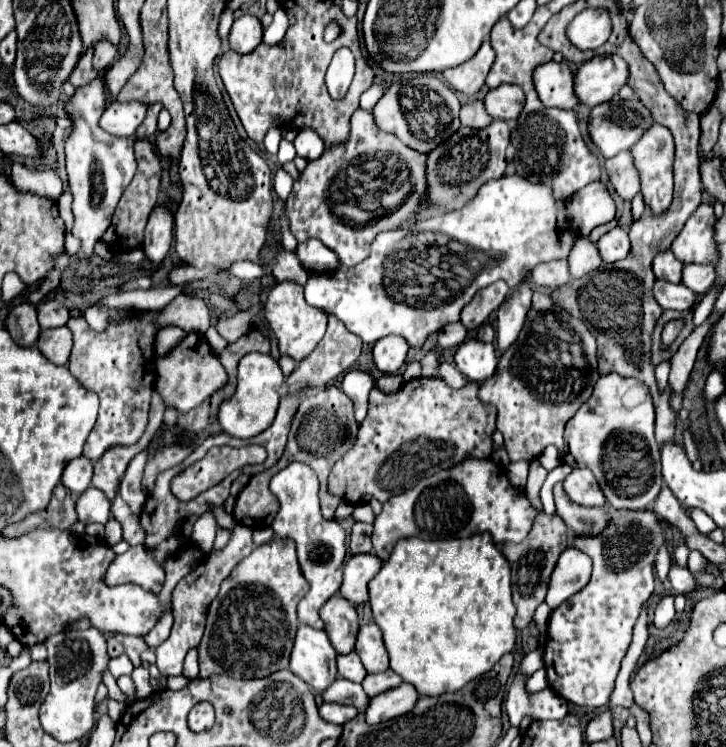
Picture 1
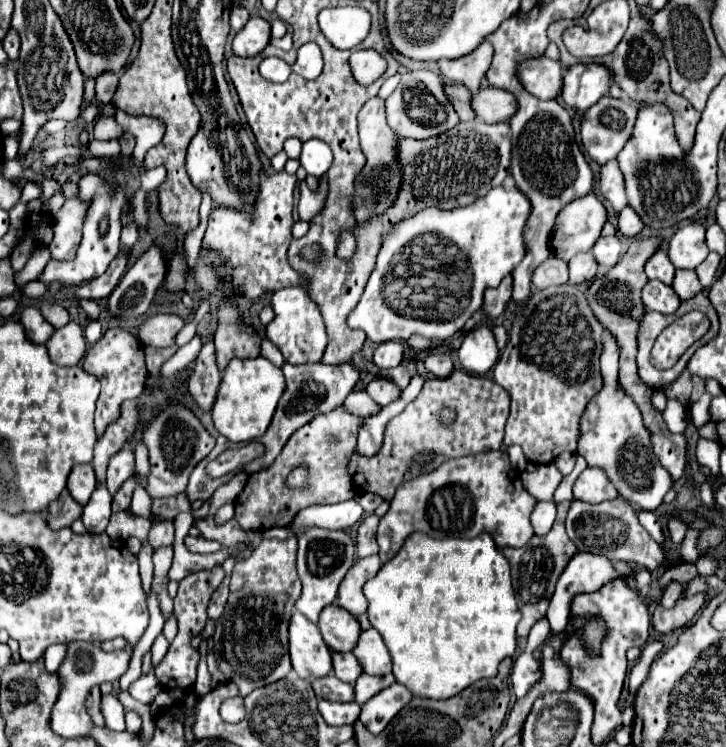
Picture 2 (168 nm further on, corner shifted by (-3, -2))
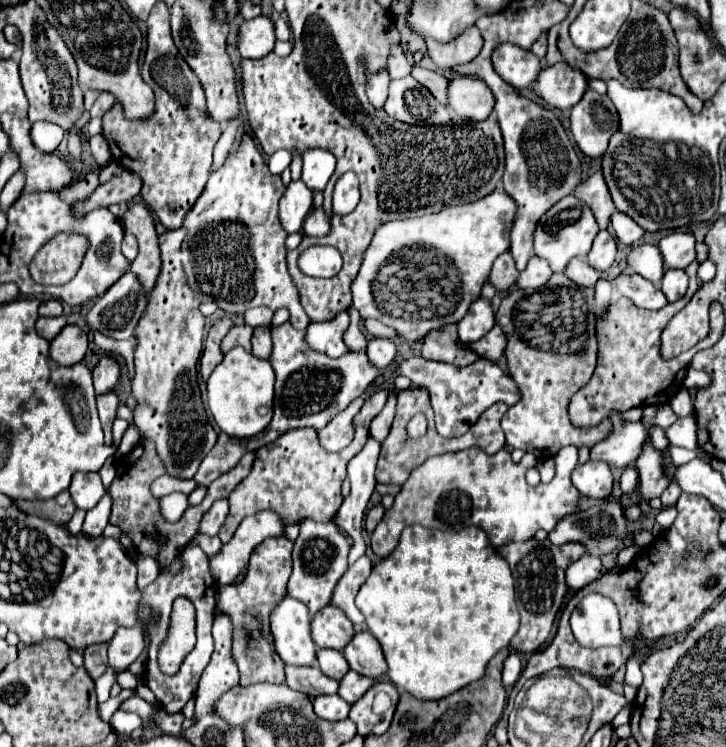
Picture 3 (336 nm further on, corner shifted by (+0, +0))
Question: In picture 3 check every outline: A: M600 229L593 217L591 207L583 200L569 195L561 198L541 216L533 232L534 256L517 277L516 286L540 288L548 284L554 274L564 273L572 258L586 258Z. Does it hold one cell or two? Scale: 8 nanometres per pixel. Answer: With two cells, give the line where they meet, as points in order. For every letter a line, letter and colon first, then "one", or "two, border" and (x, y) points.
A: two, border (534, 255), (536, 254), (541, 257), (554, 273)

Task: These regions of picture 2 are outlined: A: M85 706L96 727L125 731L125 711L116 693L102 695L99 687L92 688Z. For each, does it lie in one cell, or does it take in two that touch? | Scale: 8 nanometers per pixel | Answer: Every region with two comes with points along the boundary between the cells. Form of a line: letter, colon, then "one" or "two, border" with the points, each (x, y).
A: two, border (103, 695), (100, 698), (100, 708), (105, 726)

